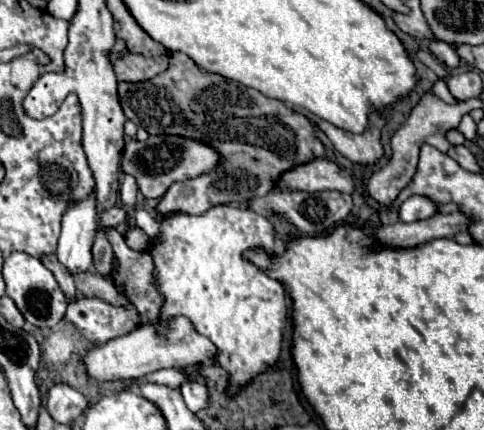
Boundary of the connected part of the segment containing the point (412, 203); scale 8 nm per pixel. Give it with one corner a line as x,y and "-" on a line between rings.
412,196
400,206
400,220
402,222
426,220
436,212
438,212
438,204
432,202
428,196

